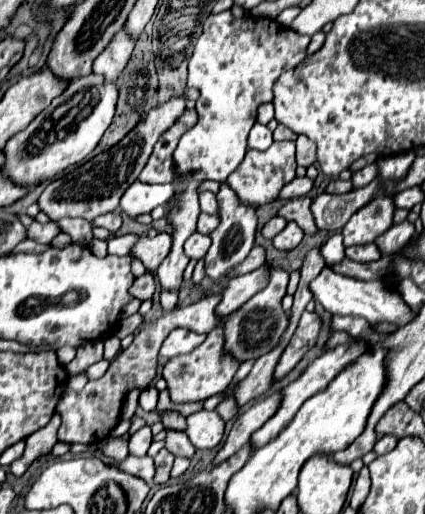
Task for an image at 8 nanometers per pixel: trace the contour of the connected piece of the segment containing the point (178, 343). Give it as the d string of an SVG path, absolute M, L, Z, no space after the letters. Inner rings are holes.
M174 329L166 341L162 343L162 349L160 349L160 355L166 357L166 359L172 359L176 355L182 355L182 353L190 353L194 351L198 345L202 345L206 339L204 333L194 333L190 329Z

